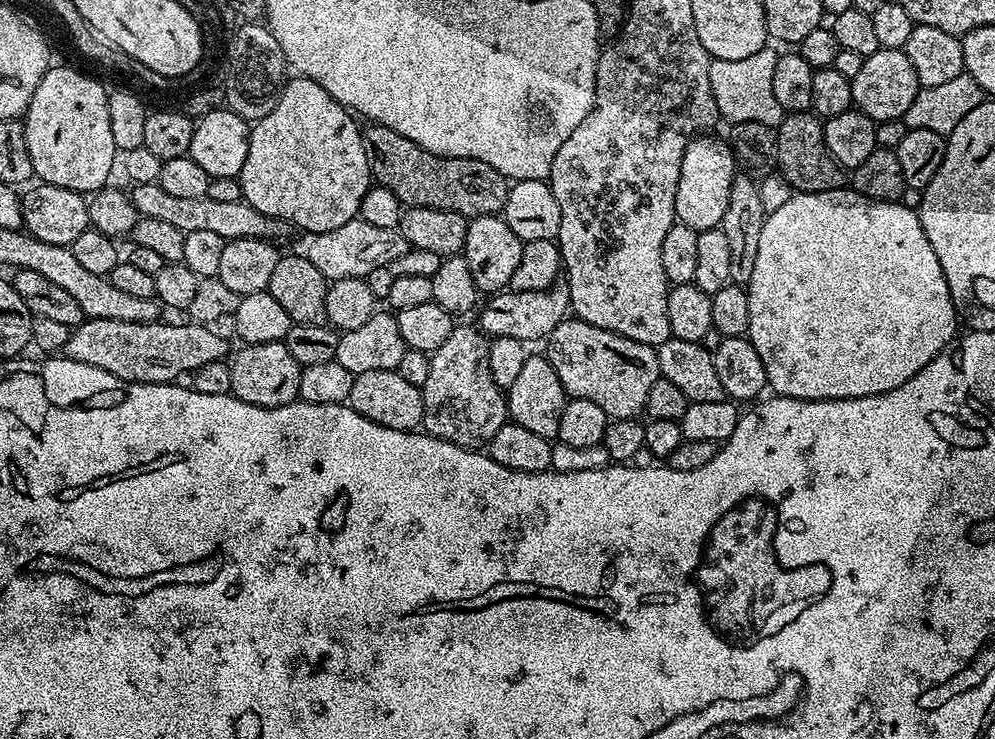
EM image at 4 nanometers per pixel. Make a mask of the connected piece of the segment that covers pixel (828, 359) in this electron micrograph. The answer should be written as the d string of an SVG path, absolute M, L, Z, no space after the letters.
M850 186L825 192L796 192L790 198L790 202L783 204L779 210L767 213L764 217L762 234L758 238L758 259L754 261L754 274L746 287L750 298L750 326L746 339L752 343L754 350L758 350L758 358L762 358L762 366L766 366L768 388L777 396L789 396L795 400L845 400L846 398L886 394L886 390L894 390L898 386L902 386L902 382L910 382L910 378L914 378L914 374L918 374L918 370L922 370L922 366L926 366L947 344L952 343L958 332L956 329L958 317L954 302L950 298L950 286L946 286L946 274L942 274L942 262L938 262L938 254L934 254L934 246L930 246L930 238L926 238L926 230L922 230L919 215L913 209L907 208L905 204L899 202L882 202L866 198L855 192Z

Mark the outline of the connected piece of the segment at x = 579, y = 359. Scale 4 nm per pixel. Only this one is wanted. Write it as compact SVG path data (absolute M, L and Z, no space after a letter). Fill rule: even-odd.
M565 318L547 336L546 355L558 382L571 399L594 402L613 420L637 419L646 406L650 386L661 379L656 348L625 336L590 326L590 322Z

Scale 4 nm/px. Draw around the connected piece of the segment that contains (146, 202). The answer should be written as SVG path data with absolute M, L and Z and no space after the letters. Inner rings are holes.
M132 184L130 195L137 212L143 218L159 218L162 222L170 222L170 226L178 226L178 230L193 232L194 230L210 230L213 234L222 234L225 242L238 238L254 238L280 242L290 226L284 220L270 218L262 214L262 210L254 210L244 199L238 202L218 202L215 198L203 196L202 198L174 198L166 194L162 186L154 184Z

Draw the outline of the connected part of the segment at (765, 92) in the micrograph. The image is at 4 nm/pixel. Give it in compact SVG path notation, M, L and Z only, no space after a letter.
M765 46L758 54L750 54L750 58L741 60L712 60L708 66L708 77L712 93L721 117L732 124L742 122L760 122L775 126L784 119L786 113L778 106L778 98L774 98L774 66L777 49Z

